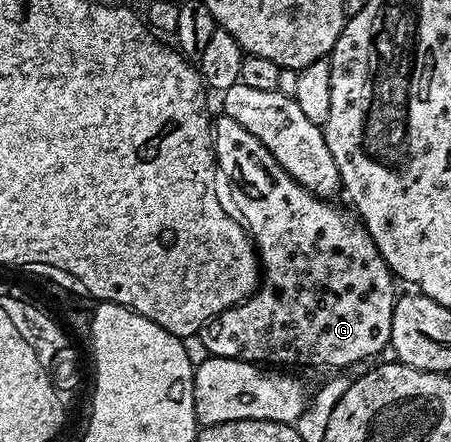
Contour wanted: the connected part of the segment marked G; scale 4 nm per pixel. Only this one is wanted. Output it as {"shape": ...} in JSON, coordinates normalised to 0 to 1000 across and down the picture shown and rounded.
{"shape":[[[494,256],[481,267],[483,271],[477,269],[470,276],[470,335],[479,344],[479,371],[494,410],[497,403],[506,410],[506,430],[514,437],[517,462],[523,464],[525,477],[521,475],[521,482],[528,486],[530,500],[545,514],[548,527],[563,550],[563,563],[574,577],[581,627],[565,665],[552,670],[543,683],[530,683],[523,692],[494,701],[483,717],[468,719],[463,729],[446,738],[439,771],[452,781],[455,794],[450,799],[472,810],[601,824],[612,833],[647,833],[639,828],[754,828],[745,833],[772,833],[763,828],[780,828],[787,819],[803,817],[805,810],[825,810],[831,801],[847,799],[849,792],[858,794],[865,783],[869,708],[882,672],[880,640],[874,636],[867,606],[856,597],[856,588],[847,588],[829,543],[816,532],[807,505],[787,482],[774,480],[769,473],[765,473],[767,477],[752,475],[743,466],[747,462],[743,455],[710,448],[703,439],[692,439],[678,425],[670,425],[670,416],[654,412],[630,387],[625,371],[616,371],[616,362],[608,362],[608,353],[599,353],[599,335],[590,335],[590,326],[581,326],[581,317],[572,317],[572,308],[554,308],[554,299],[545,299],[545,290],[537,290],[537,281],[528,281],[528,271],[510,271],[510,262]]]}

